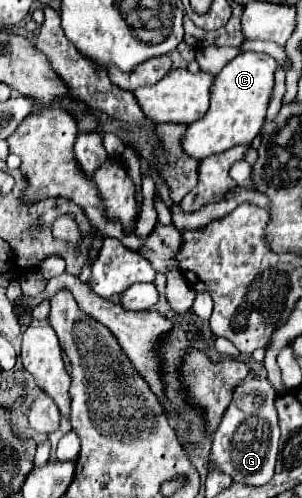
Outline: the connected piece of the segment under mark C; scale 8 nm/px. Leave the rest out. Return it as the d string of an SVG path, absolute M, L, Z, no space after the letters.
M240 52L232 62L228 62L212 82L208 112L186 128L180 142L182 150L190 158L204 160L226 152L232 146L250 144L262 128L268 100L272 96L276 68L280 68L276 60L260 52Z

